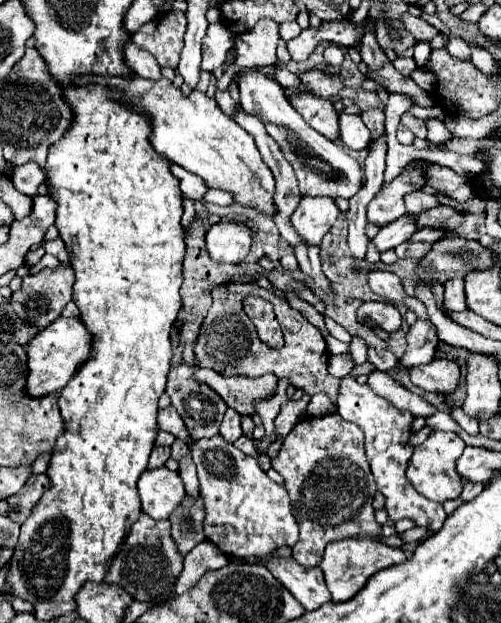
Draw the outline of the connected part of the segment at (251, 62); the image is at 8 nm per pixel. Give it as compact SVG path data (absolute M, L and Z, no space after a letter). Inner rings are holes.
M261 18L251 34L235 38L237 48L237 60L233 68L229 68L233 74L237 74L243 68L257 68L275 64L275 48L279 40L279 24L271 18Z

